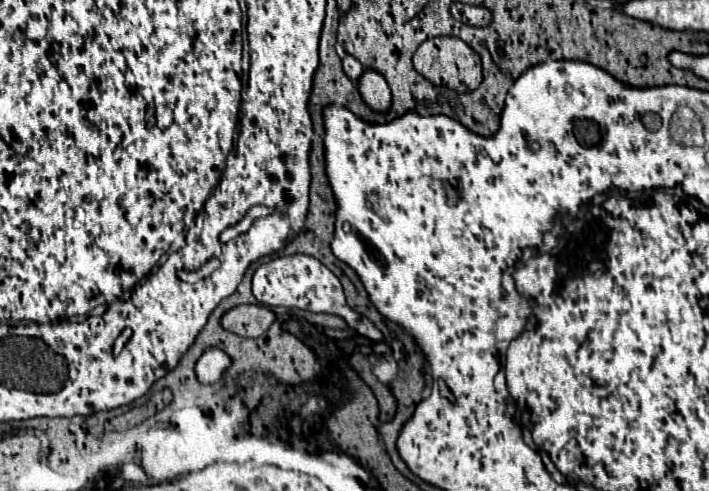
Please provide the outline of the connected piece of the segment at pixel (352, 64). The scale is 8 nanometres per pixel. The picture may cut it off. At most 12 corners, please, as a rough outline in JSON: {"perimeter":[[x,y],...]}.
{"perimeter":[[343,53],[343,69],[357,83],[363,75],[363,65]]}

